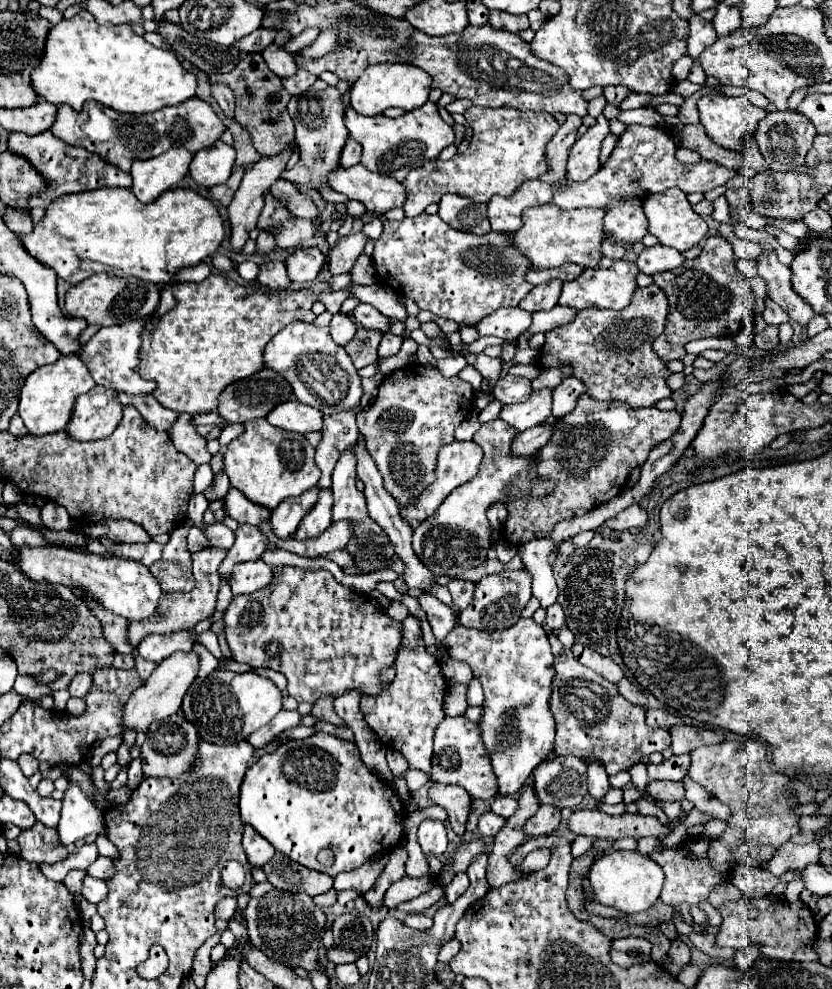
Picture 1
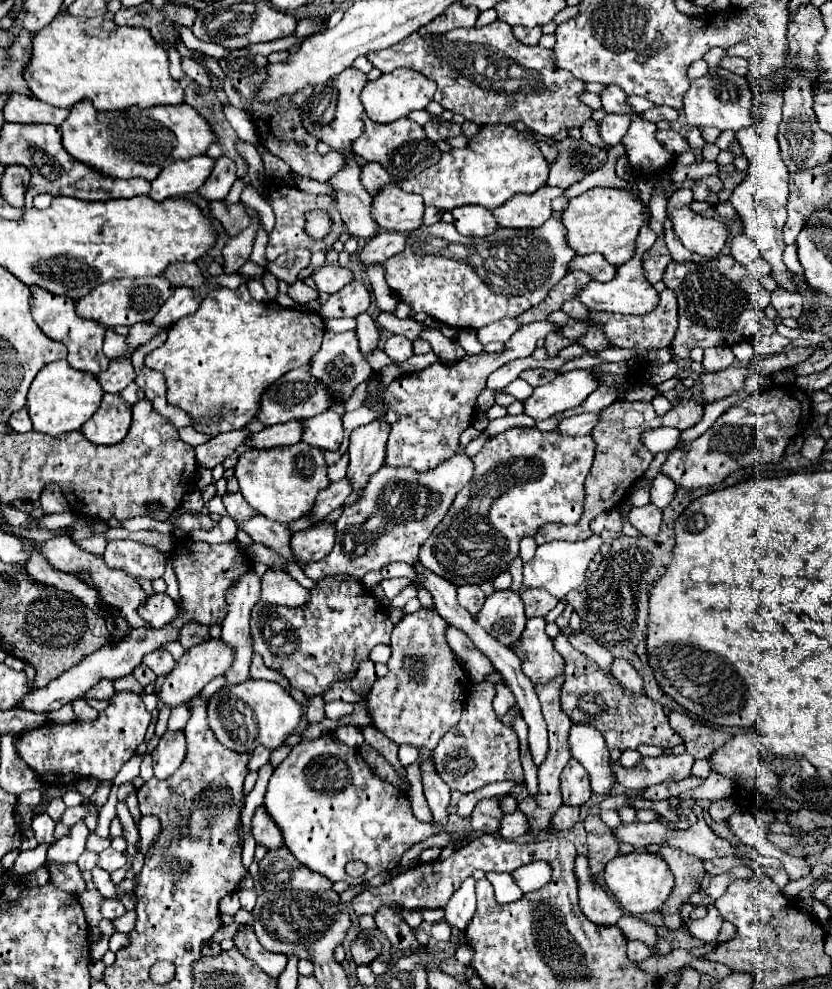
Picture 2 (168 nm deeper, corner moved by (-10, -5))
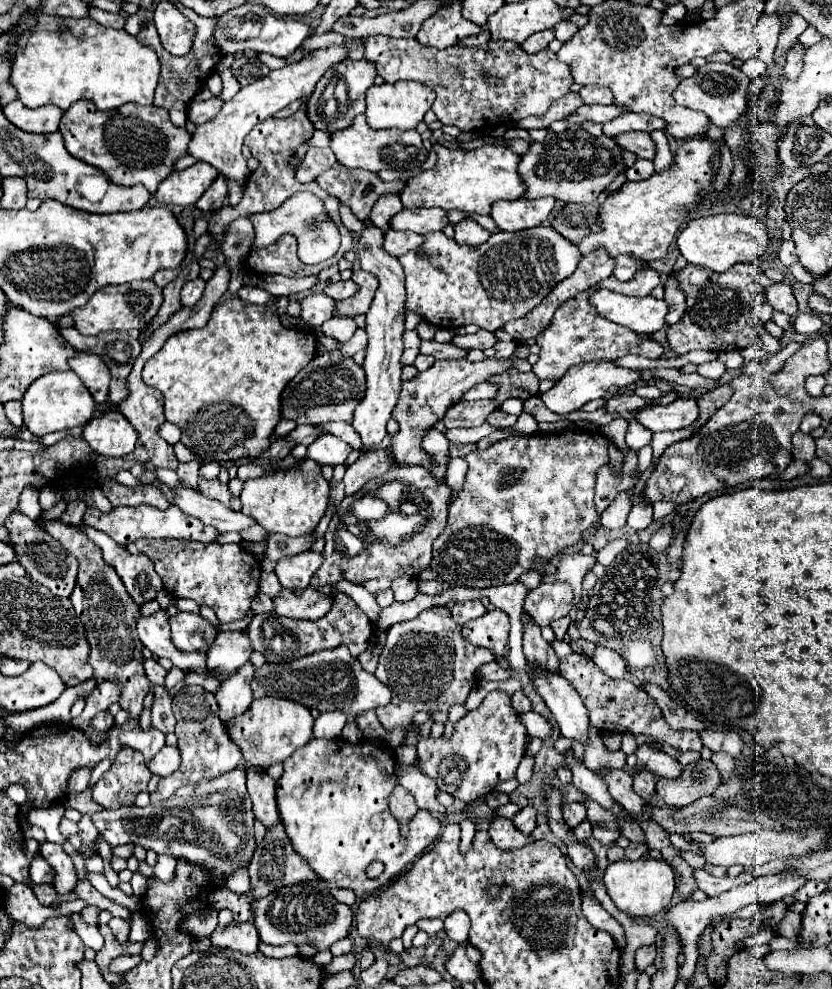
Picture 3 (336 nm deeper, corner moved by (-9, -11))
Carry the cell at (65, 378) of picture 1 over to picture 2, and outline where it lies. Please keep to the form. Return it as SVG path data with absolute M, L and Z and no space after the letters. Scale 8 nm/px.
M60 360L60 362L52 362L52 364L44 366L38 372L38 376L34 378L34 382L28 390L26 408L28 408L30 420L32 420L36 432L42 432L48 436L58 436L64 432L80 430L80 426L100 406L102 394L104 392L92 374L78 372L66 360Z

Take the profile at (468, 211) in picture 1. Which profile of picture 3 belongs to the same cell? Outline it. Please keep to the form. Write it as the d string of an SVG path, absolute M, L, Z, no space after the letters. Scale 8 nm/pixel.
M465 218L455 224L455 240L459 244L469 244L469 246L479 246L491 236L489 230L485 230L479 222L473 218Z

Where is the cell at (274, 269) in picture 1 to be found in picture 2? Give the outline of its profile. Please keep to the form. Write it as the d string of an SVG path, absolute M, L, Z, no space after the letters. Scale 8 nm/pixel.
M298 280L296 284L292 284L292 286L290 286L288 296L290 296L294 302L302 304L302 306L306 306L306 304L310 304L310 302L314 302L314 300L318 300L318 298L320 298L316 290L308 288L308 286L306 286L306 284L302 284L300 280Z

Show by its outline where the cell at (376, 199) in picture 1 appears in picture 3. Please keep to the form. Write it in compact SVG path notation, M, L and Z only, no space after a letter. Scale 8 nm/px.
M403 208L391 218L389 226L393 230L411 230L425 236L427 232L447 226L447 212L441 208Z

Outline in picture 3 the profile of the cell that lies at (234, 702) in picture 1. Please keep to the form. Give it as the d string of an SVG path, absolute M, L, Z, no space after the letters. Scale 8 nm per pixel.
M273 696L253 700L243 714L235 716L225 724L229 740L235 746L239 746L245 762L263 770L267 770L277 762L285 762L297 748L307 744L307 740L313 738L311 728L313 728L313 716L303 704Z

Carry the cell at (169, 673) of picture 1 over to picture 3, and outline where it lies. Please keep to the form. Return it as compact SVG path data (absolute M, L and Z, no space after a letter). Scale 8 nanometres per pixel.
M221 632L207 650L207 670L209 676L233 674L251 656L251 640L245 632Z

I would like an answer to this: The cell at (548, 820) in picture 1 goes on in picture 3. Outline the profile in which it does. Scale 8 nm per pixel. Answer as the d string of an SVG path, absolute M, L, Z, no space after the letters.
M581 802L563 804L563 818L571 828L575 828L577 824L581 824L585 820L585 806Z

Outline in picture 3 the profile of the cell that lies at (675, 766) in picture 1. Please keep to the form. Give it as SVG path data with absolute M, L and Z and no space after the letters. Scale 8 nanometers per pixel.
M647 744L639 746L635 750L635 756L637 756L635 768L639 768L639 772L647 770L647 772L653 772L659 778L671 778L671 780L679 778L681 772L683 772L683 766L681 766L679 760L667 756L665 752L657 752L657 750L649 748Z

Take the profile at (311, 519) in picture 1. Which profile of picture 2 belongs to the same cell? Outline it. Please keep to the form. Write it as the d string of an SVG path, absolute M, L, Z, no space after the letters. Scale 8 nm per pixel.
M316 524L312 530L294 534L290 538L290 548L300 566L318 562L334 548L334 524Z

